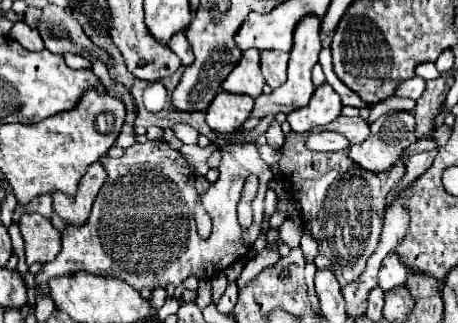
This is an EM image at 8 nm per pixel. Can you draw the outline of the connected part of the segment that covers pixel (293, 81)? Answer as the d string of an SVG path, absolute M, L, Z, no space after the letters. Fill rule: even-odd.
M302 19L300 27L296 27L296 35L294 35L294 49L290 51L290 61L288 61L288 81L284 85L280 85L278 89L274 89L270 95L260 95L256 99L252 117L262 117L262 115L278 115L278 113L292 113L300 107L304 107L312 93L314 93L314 85L312 85L312 67L318 63L318 53L322 49L320 43L320 21L318 19Z

